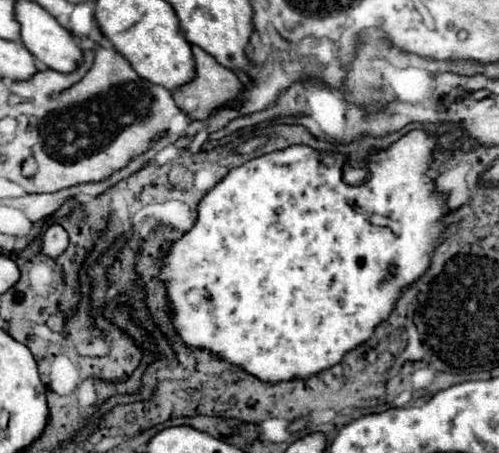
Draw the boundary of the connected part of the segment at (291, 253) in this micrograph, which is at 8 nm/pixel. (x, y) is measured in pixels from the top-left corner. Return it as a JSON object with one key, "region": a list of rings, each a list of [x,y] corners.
{"region":[[[408,131],[398,141],[394,141],[388,149],[372,151],[368,155],[370,175],[364,181],[364,185],[346,185],[342,181],[342,167],[346,155],[336,157],[336,167],[328,167],[318,159],[316,149],[308,145],[290,145],[286,149],[260,155],[256,159],[246,161],[240,167],[230,169],[228,175],[200,199],[196,207],[198,215],[194,227],[186,231],[180,239],[172,241],[162,257],[158,279],[166,287],[166,301],[172,315],[172,327],[180,335],[184,345],[188,345],[190,349],[208,349],[210,353],[218,355],[230,365],[244,369],[246,373],[254,375],[264,383],[280,383],[280,381],[308,379],[312,375],[318,375],[320,371],[338,365],[348,351],[368,341],[374,329],[390,317],[392,309],[396,307],[396,301],[400,299],[400,293],[428,271],[434,249],[442,241],[442,233],[446,229],[446,223],[442,219],[454,213],[452,209],[448,209],[444,195],[434,189],[434,181],[428,177],[434,159],[432,151],[436,147],[436,141],[438,135],[430,135],[426,131]]]}

